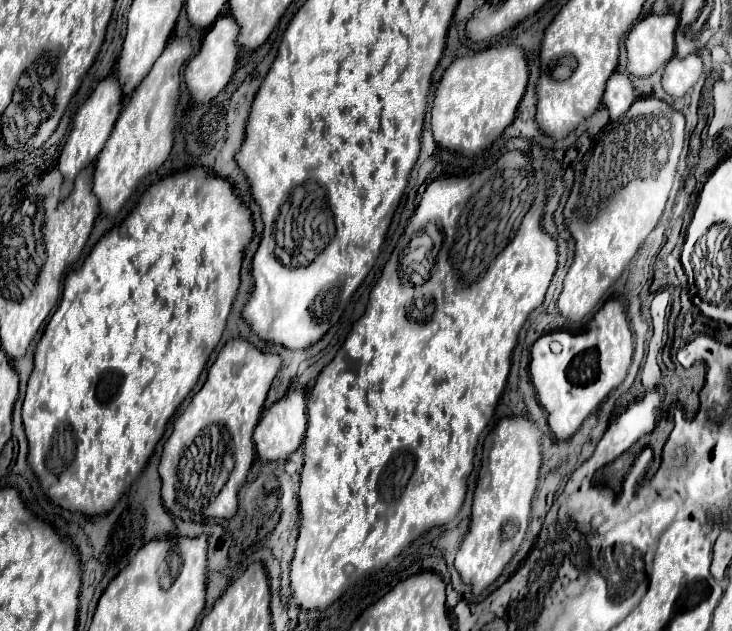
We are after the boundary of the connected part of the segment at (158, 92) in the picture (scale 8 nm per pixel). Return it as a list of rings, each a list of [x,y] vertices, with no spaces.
[[[172,37],[164,53],[156,59],[150,73],[126,99],[124,109],[114,123],[114,129],[98,155],[94,169],[94,195],[100,201],[104,215],[116,215],[126,199],[134,193],[136,185],[154,169],[158,169],[170,155],[174,141],[174,113],[180,99],[180,71],[192,57],[190,37]]]

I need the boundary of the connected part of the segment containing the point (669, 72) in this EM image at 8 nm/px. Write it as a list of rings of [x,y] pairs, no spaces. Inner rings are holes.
[[[696,53],[680,59],[672,57],[668,65],[664,67],[662,75],[662,87],[672,97],[682,97],[702,75],[702,61]]]

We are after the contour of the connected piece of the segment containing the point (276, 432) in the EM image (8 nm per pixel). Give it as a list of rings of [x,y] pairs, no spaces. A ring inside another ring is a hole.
[[[290,389],[280,401],[276,401],[270,409],[262,413],[262,419],[254,429],[256,453],[264,461],[286,459],[300,447],[304,433],[306,433],[306,393],[302,389]]]

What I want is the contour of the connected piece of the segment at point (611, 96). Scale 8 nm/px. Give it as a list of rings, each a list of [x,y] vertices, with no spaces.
[[[614,71],[606,83],[606,93],[602,101],[610,111],[610,119],[612,121],[620,119],[628,111],[628,107],[636,101],[636,93],[630,77]]]

